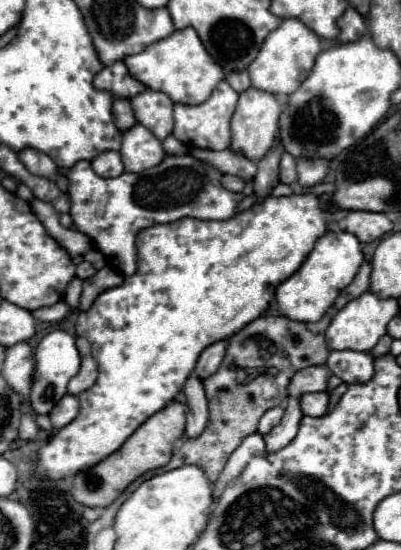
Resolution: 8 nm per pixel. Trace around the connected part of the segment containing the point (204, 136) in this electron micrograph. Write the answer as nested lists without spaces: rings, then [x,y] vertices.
[[[221,80],[217,84],[217,88],[213,90],[213,94],[197,106],[189,106],[189,104],[175,104],[175,128],[173,128],[173,136],[187,144],[189,148],[203,148],[203,150],[225,150],[231,144],[231,116],[235,112],[239,94],[225,82]]]

